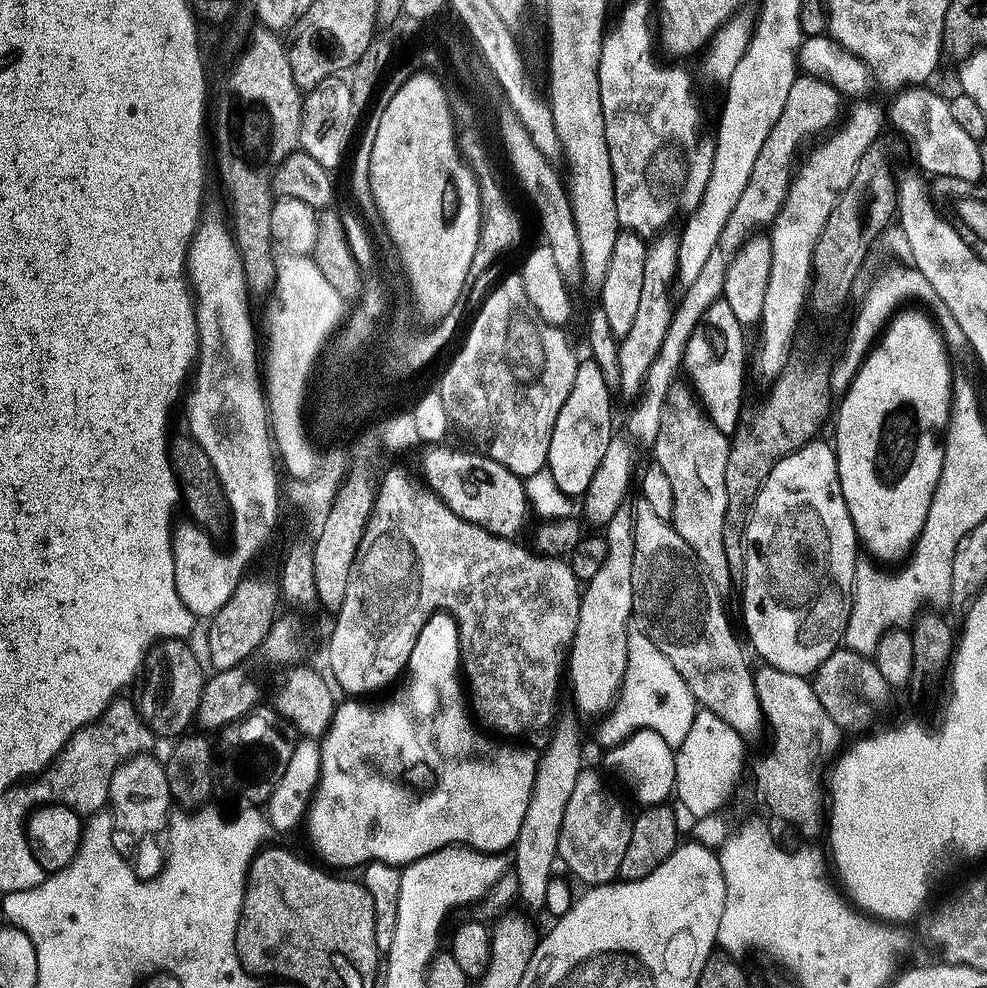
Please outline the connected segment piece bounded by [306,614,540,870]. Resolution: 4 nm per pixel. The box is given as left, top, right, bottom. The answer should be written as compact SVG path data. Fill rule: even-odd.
M437 614L432 616L427 622L426 626L418 634L418 642L414 646L414 654L412 655L412 662L408 665L406 673L406 681L408 685L401 690L400 696L393 698L389 704L368 704L372 702L344 702L336 709L336 717L330 726L330 730L324 735L323 741L320 744L320 784L316 787L316 794L310 804L310 811L306 817L306 829L308 828L308 836L312 839L312 848L325 860L323 863L329 869L340 870L336 868L358 868L363 869L365 866L374 862L391 864L395 866L407 866L416 860L421 860L427 856L432 856L435 852L441 852L444 848L459 846L462 848L472 848L475 852L483 852L485 854L504 854L509 850L515 849L516 843L519 842L519 831L522 830L522 824L526 822L526 812L531 805L531 795L534 794L535 778L538 774L540 761L537 753L528 746L513 746L508 742L501 742L496 738L489 738L487 735L480 736L481 729L474 723L473 713L470 711L469 701L466 699L466 688L462 683L462 657L460 654L460 631L456 625L456 620L447 614Z

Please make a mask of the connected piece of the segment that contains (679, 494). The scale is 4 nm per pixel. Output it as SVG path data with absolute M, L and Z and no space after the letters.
M675 383L666 398L661 429L654 447L654 460L670 478L671 489L674 490L674 512L670 521L672 527L689 544L710 584L717 590L724 590L734 583L724 541L728 497L726 466L730 462L732 446L729 437L724 436L718 426L714 426L695 391L683 383Z

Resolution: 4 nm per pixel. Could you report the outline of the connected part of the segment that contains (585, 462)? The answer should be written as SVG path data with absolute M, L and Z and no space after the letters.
M593 362L581 363L578 378L574 378L574 390L558 414L558 426L554 426L554 438L550 438L550 454L547 471L552 473L557 490L571 498L584 498L598 472L606 450L614 437L608 425L608 388L599 366Z

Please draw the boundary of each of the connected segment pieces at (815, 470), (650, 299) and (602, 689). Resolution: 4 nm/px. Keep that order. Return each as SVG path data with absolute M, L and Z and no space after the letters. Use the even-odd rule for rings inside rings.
M813 442L804 448L799 448L797 452L790 453L789 456L785 456L783 460L776 463L770 478L766 478L766 482L758 494L756 505L752 508L752 517L748 520L748 533L744 539L744 575L742 583L744 583L744 628L748 631L748 640L752 643L753 650L764 659L763 663L767 667L776 668L779 672L785 672L791 676L805 678L815 677L820 667L845 643L848 635L848 619L852 617L854 603L856 565L862 556L862 548L858 543L856 527L850 518L846 498L842 494L836 449L831 443L819 443Z
M676 238L664 239L657 239L648 249L646 278L642 282L642 306L638 306L638 318L634 318L634 330L630 330L630 334L623 337L619 345L621 382L618 388L620 392L624 391L626 395L633 398L639 397L644 391L647 372L662 350L674 313L674 301L672 302L668 295L672 292L672 283L674 286L678 280L680 241Z
M625 506L616 513L613 521L607 526L606 537L609 544L609 558L602 566L593 581L586 584L580 597L580 625L572 640L570 649L570 665L568 672L572 676L572 700L576 708L584 716L600 716L604 718L616 707L620 691L628 669L628 642L630 631L628 623L632 624L635 610L634 604L634 544L633 509Z

